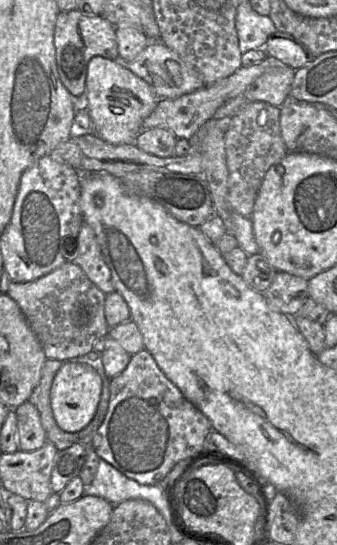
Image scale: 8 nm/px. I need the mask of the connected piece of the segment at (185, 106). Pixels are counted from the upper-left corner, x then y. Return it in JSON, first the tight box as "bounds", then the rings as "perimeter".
{"bounds":[142,57,285,140],"perimeter":[[[266,57],[262,62],[251,67],[240,67],[227,78],[204,86],[192,93],[184,94],[174,99],[159,99],[152,113],[142,123],[142,130],[149,128],[165,128],[173,132],[177,139],[189,140],[207,120],[214,117],[214,113],[226,100],[244,93],[248,86],[268,69],[285,65],[279,60]]]}

